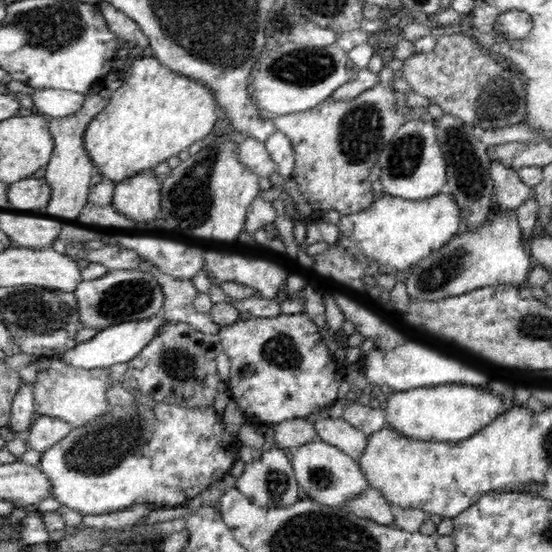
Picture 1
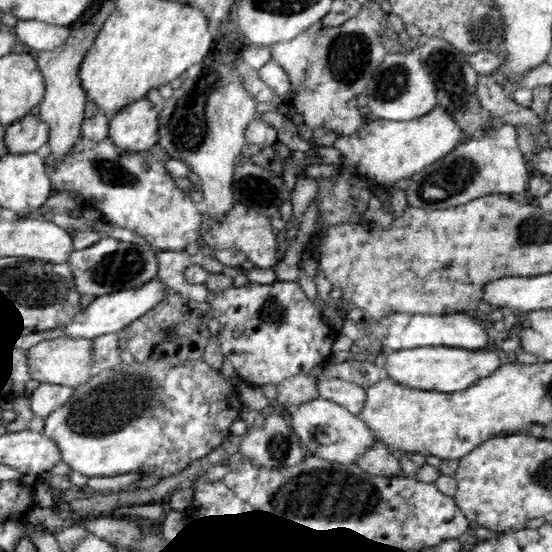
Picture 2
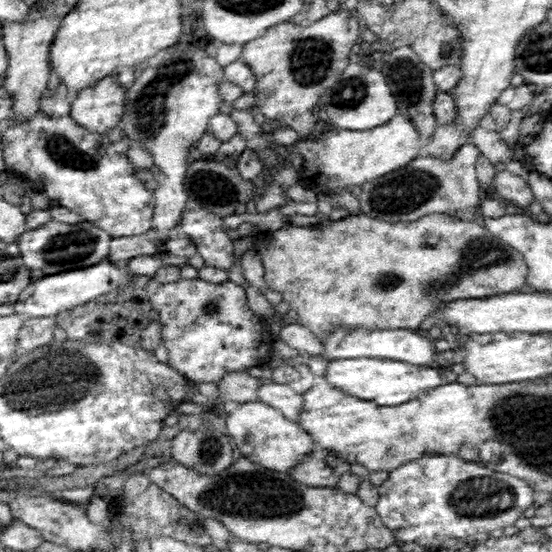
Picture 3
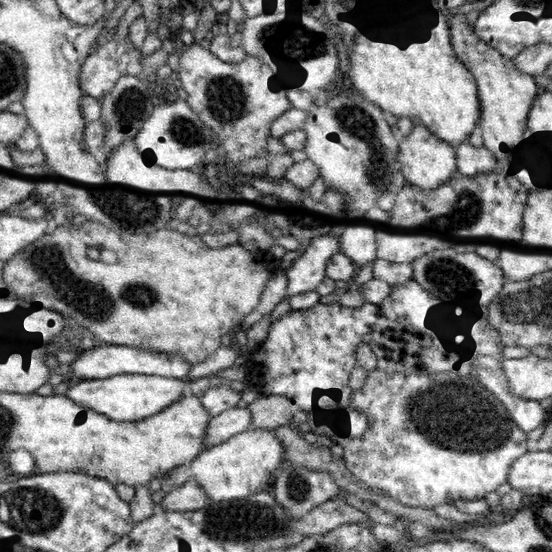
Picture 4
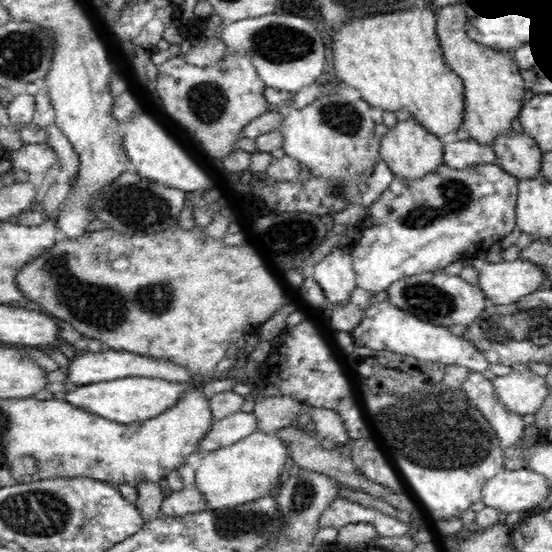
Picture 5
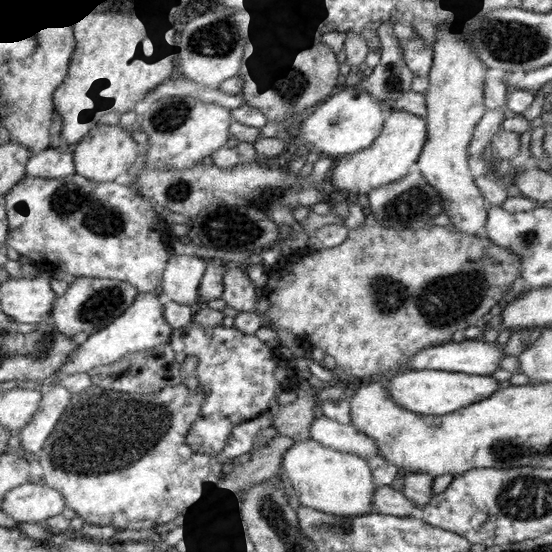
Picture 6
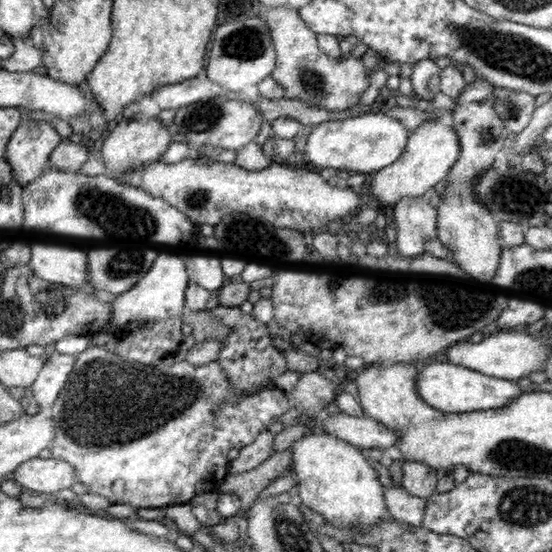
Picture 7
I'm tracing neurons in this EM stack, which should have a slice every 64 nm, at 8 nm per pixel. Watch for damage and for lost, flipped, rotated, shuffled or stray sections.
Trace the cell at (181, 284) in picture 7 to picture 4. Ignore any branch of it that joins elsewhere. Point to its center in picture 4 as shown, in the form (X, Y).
(410, 304)

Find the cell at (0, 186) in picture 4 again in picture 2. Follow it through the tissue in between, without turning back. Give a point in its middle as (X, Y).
(549, 162)

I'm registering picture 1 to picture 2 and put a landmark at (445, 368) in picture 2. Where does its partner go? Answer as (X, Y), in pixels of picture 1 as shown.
(451, 411)

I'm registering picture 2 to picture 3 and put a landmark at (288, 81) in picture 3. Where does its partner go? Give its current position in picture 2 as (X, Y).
(325, 78)

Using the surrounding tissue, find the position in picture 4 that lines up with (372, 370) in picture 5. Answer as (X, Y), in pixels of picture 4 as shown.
(394, 344)

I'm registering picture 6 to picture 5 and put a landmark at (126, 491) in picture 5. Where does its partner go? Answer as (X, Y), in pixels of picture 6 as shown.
(438, 484)

